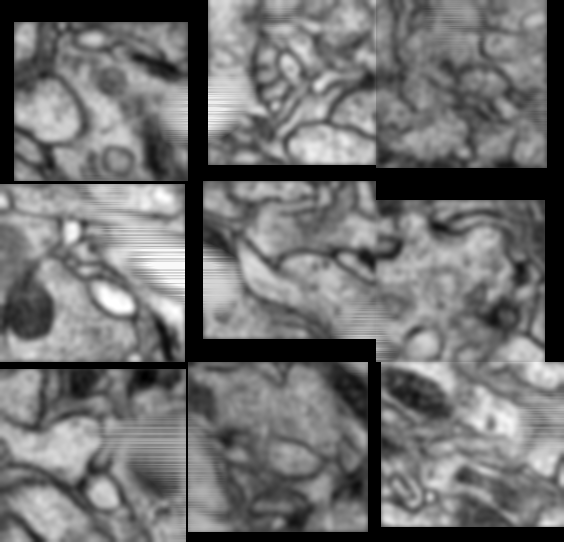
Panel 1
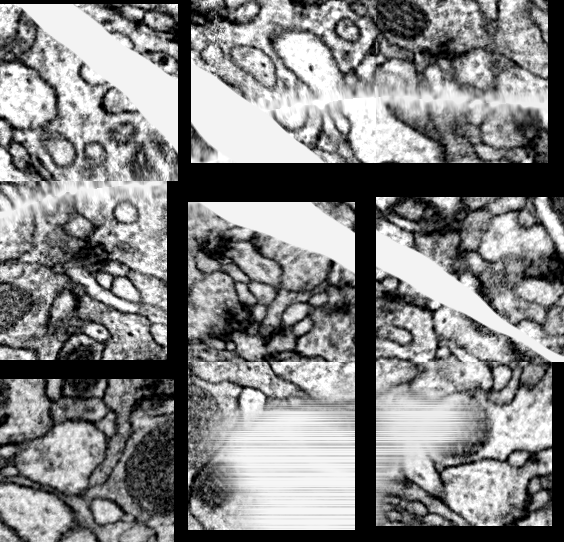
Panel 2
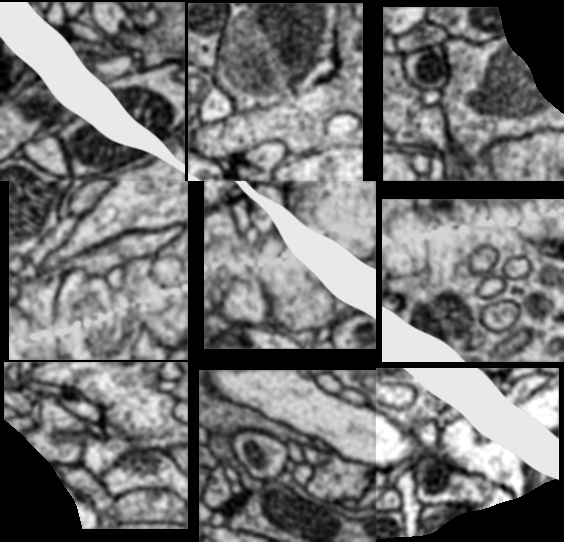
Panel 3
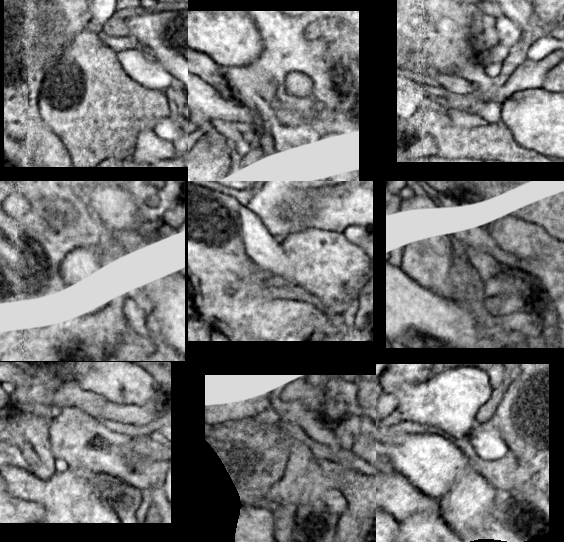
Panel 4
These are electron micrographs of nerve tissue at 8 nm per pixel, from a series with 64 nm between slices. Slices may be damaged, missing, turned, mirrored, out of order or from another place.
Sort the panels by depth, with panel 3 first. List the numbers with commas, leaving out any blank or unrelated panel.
3, 2, 4, 1

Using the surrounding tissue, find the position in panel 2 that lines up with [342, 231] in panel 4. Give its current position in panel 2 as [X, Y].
[505, 458]

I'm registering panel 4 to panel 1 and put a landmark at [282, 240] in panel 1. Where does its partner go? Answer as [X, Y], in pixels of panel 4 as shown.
[290, 215]

